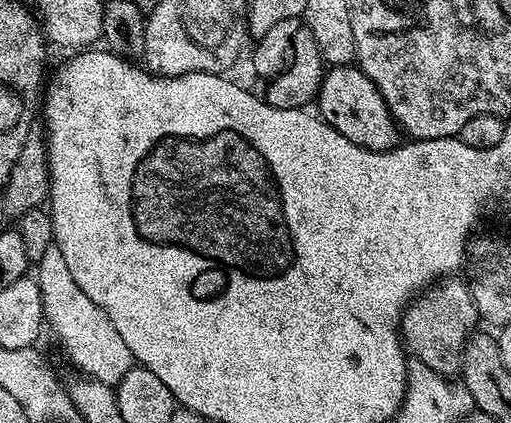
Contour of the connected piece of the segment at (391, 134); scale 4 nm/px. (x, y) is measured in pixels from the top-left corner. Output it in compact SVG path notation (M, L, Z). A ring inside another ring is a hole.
M355 64L334 65L325 72L318 94L319 105L319 116L323 117L330 127L346 135L350 143L379 153L396 148L398 126L392 112L388 110L386 99L380 93L380 88Z

